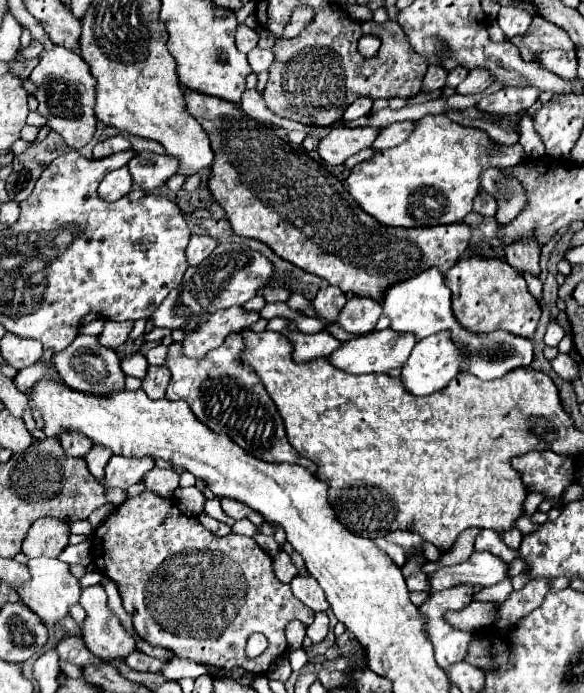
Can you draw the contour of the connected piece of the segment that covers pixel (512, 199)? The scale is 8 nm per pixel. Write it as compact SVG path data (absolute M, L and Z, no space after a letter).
M485 170L481 178L481 188L497 198L497 222L511 222L519 210L523 210L523 188L513 178L505 176L503 170Z

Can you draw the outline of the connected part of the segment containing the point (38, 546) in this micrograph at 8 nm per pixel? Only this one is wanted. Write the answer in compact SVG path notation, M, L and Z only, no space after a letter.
M45 516L39 518L35 524L31 524L23 540L23 554L27 558L37 556L57 558L61 550L67 546L67 540L69 540L69 526L51 516Z

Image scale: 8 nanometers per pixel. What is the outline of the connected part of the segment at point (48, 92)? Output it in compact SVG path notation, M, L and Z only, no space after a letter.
M53 46L39 54L39 64L31 72L29 80L37 86L35 98L39 102L37 112L47 120L47 126L59 132L73 148L83 148L95 132L95 80L91 78L87 62L65 46Z

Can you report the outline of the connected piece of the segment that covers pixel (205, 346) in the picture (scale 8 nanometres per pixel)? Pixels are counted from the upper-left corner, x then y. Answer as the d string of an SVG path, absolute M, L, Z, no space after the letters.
M231 306L227 310L217 310L207 320L199 322L197 328L185 334L181 346L187 358L205 358L209 350L221 346L221 342L231 332L241 332L259 320L259 312L245 310L243 306Z

